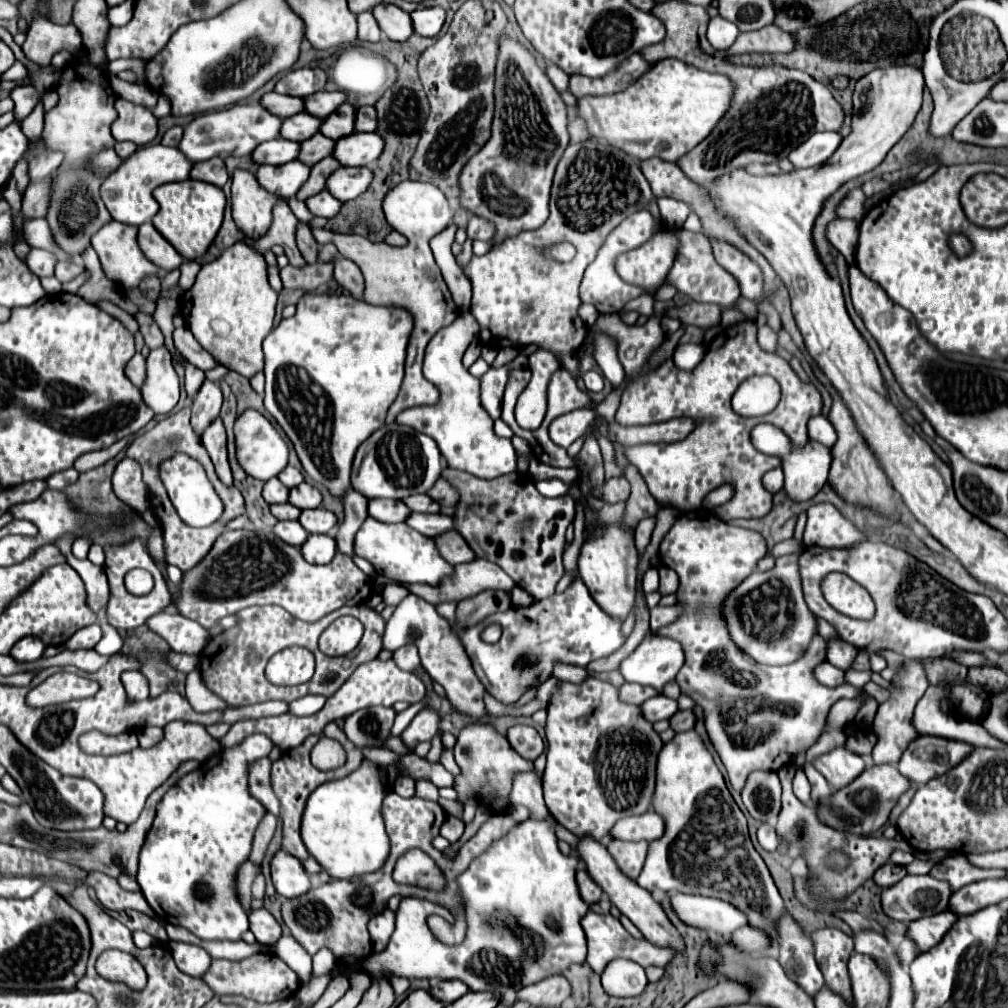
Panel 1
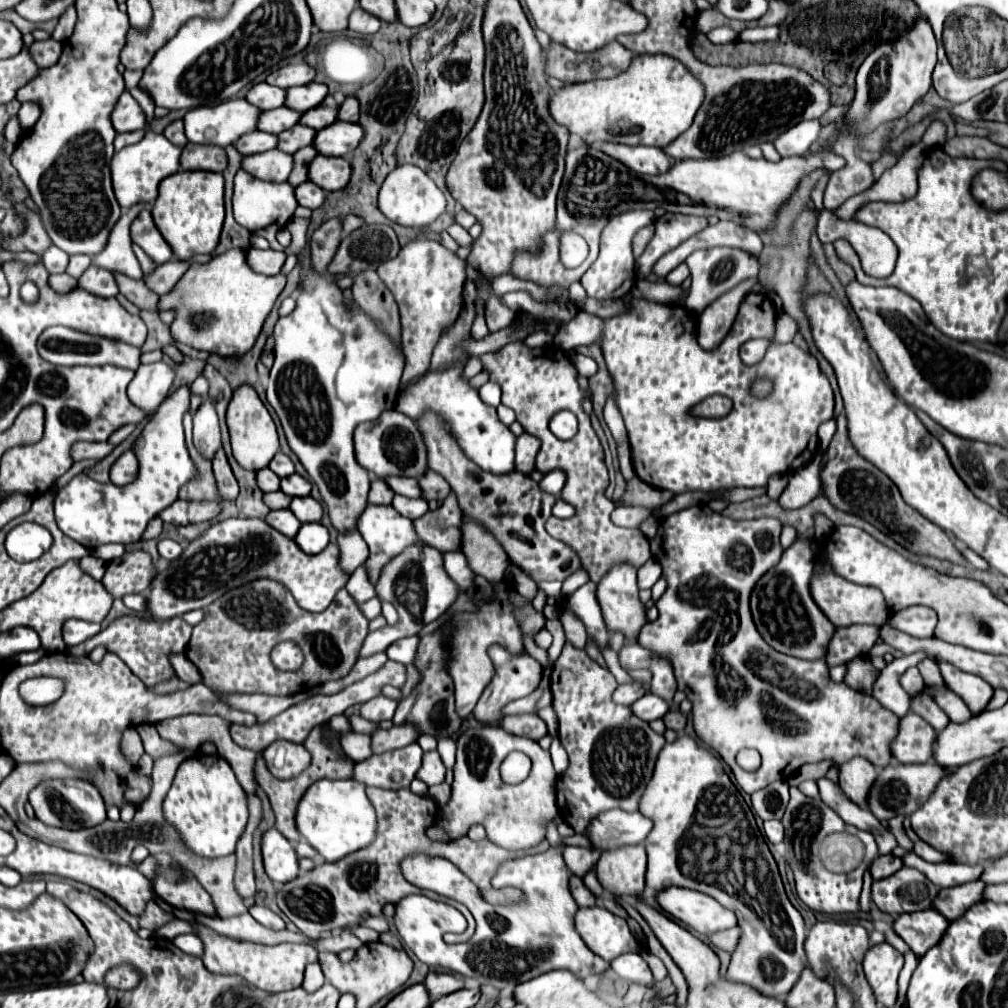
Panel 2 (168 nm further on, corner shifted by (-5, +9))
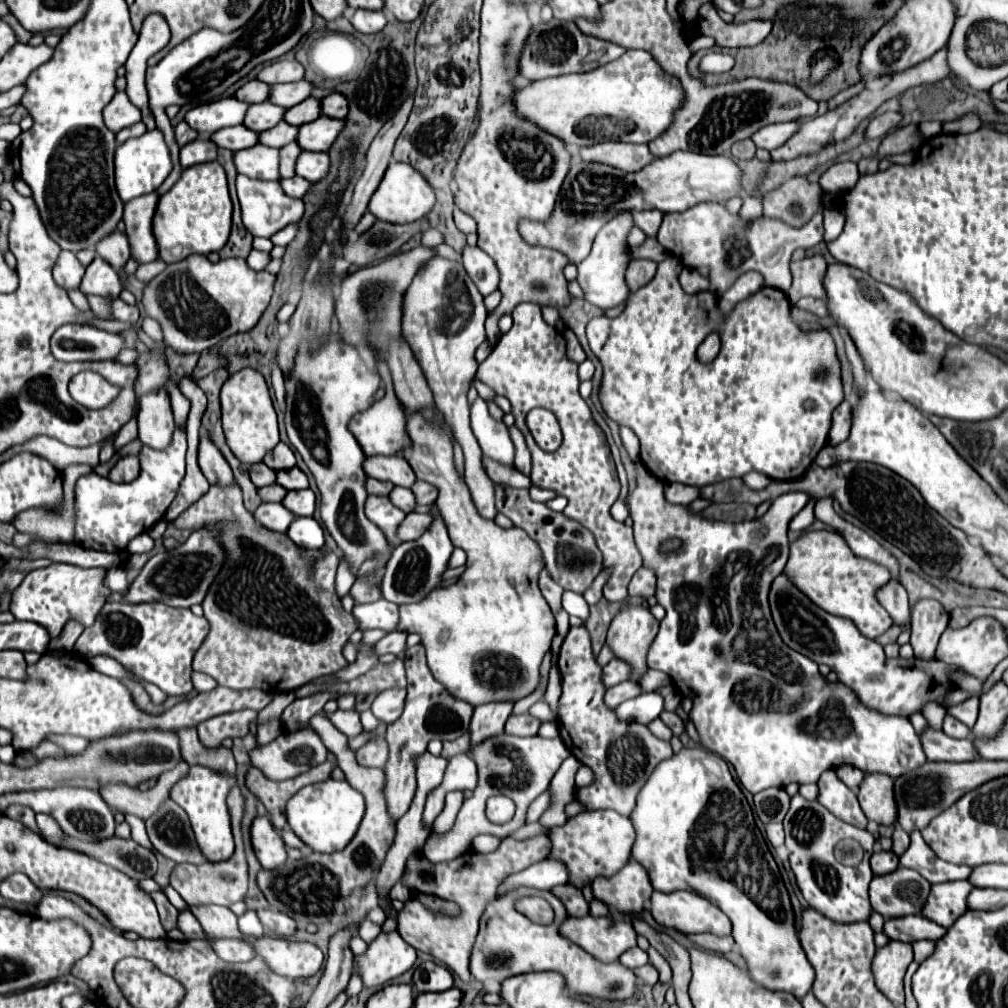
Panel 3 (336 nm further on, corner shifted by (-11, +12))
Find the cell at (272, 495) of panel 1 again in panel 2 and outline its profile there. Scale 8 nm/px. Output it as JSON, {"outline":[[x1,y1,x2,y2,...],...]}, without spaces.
{"outline":[[271,469,257,471,257,485,261,487,261,491,265,491,265,493,279,491,279,483,281,483,281,479]]}

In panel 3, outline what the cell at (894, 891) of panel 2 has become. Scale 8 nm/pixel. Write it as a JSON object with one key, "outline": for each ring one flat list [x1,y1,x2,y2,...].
{"outline":[[897,868,885,876,875,876,869,884,869,898,883,918,919,914,927,902,931,884,915,870]]}

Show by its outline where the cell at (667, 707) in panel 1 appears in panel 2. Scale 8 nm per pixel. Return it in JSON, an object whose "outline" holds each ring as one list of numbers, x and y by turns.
{"outline":[[647,693,647,695,643,695,643,699,637,699,633,703,633,713,637,717,641,717,643,721,659,719,667,711,669,711,669,703,665,699,661,699,661,697,655,697,653,693]]}

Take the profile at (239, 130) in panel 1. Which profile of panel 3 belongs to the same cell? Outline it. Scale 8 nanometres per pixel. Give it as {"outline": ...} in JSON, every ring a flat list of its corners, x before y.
{"outline":[[221,98,211,104,195,106,187,112,187,124,199,132,199,138,209,138,213,132,225,126,243,124,249,104,237,98]]}

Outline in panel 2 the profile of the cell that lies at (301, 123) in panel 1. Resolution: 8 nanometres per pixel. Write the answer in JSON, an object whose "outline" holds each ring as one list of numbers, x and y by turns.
{"outline":[[279,107,279,109,271,109,271,111,263,111,261,119,259,119,259,131,267,131,267,133,279,135,281,131,287,131,287,129,295,127,299,123,301,115,303,113,291,111,289,107]]}

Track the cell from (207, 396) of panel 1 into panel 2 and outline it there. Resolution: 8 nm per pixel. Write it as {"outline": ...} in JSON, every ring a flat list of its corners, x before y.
{"outline":[[205,397,201,407,193,413,193,443,201,455,213,459,215,451,221,445,219,417,215,411,215,401]]}

